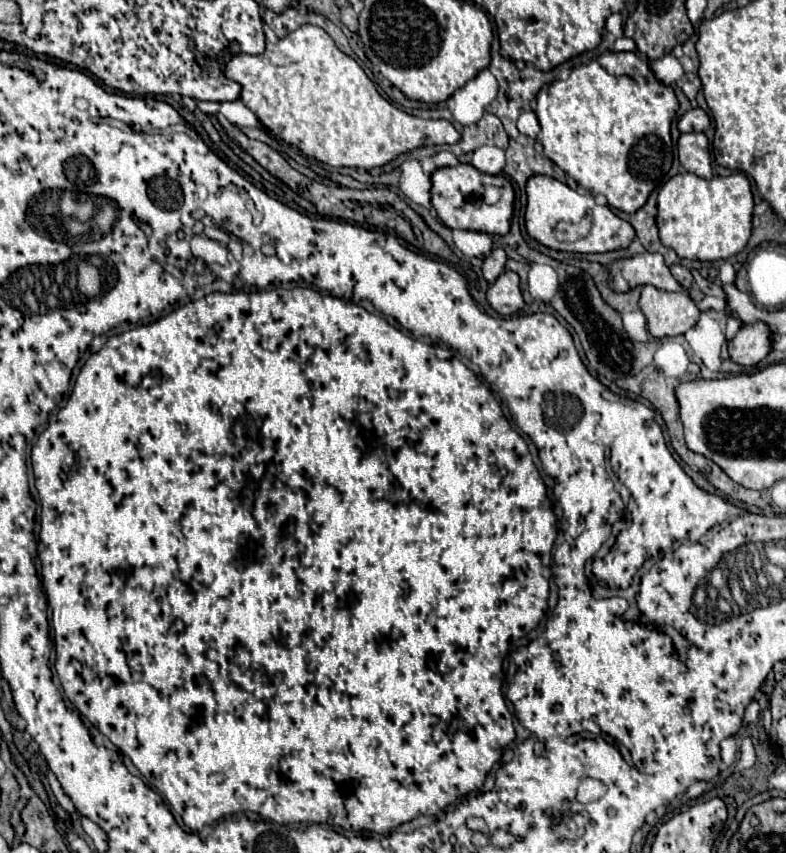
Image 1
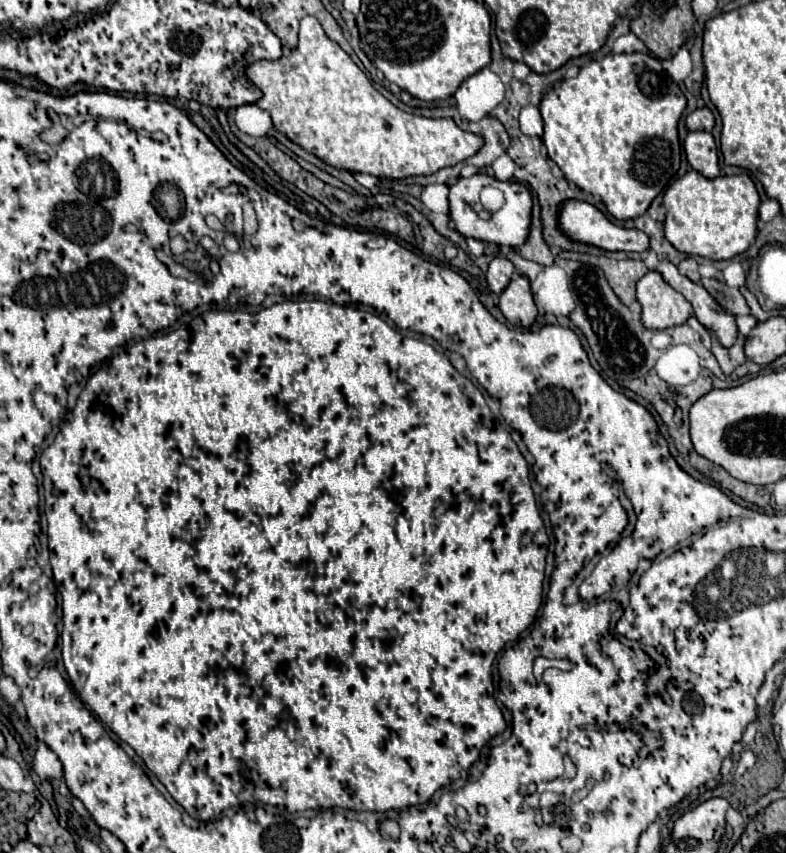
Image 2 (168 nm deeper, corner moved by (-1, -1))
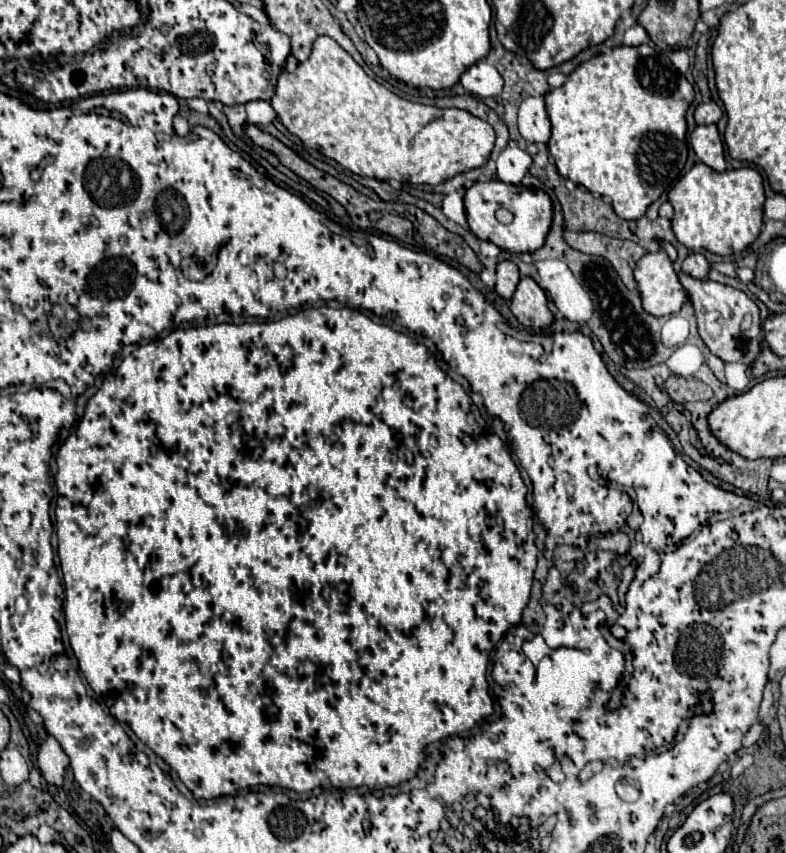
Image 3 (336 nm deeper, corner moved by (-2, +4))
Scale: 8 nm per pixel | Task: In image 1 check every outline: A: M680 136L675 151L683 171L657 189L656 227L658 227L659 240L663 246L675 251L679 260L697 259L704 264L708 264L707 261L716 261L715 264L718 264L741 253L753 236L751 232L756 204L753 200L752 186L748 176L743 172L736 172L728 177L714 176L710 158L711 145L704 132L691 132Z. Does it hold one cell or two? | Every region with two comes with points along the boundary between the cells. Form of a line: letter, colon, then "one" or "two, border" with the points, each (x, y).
A: two, border (683, 171), (693, 172), (702, 178), (708, 179), (714, 176)

